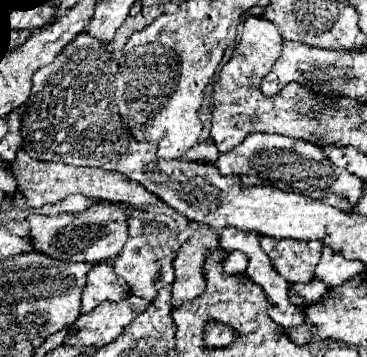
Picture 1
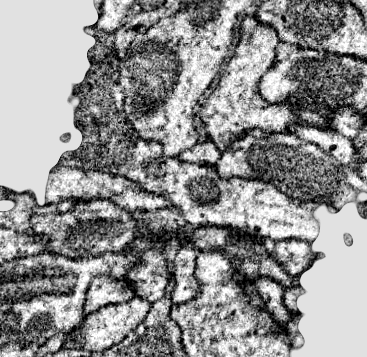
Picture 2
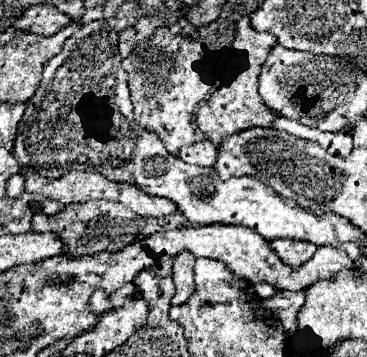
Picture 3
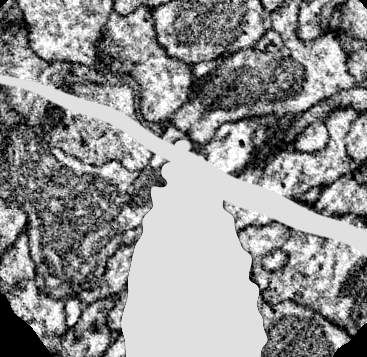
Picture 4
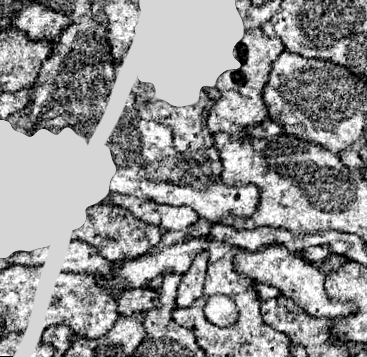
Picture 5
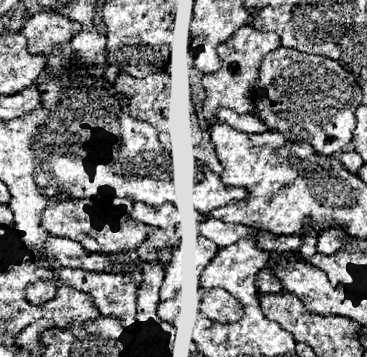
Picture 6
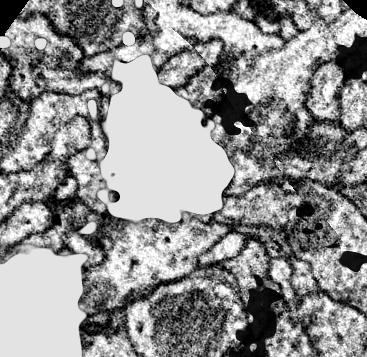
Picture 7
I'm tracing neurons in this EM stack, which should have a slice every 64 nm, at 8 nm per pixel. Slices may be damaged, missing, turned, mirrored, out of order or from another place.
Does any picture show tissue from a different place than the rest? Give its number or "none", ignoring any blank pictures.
none

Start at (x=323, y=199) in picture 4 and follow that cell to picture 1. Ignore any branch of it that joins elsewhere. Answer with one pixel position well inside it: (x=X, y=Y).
(x=312, y=292)

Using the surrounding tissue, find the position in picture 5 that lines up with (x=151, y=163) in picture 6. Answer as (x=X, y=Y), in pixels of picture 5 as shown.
(x=169, y=168)

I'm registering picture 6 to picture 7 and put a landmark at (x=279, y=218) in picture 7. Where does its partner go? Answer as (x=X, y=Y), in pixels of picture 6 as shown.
(x=150, y=89)

